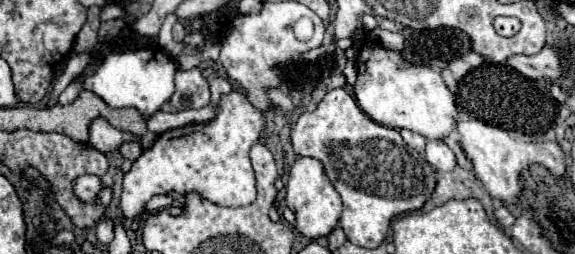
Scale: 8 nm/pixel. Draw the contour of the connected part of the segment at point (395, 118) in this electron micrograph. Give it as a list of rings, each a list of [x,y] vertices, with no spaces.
[[[378,43],[362,47],[358,57],[358,81],[354,85],[356,101],[372,121],[394,129],[410,129],[426,139],[444,139],[456,129],[458,107],[454,95],[446,87],[440,71],[408,65],[400,61],[400,53]]]

